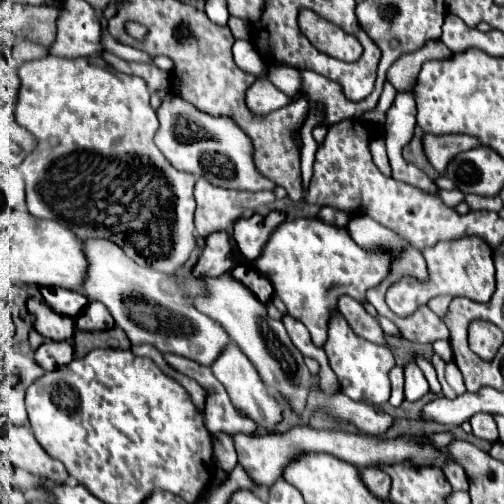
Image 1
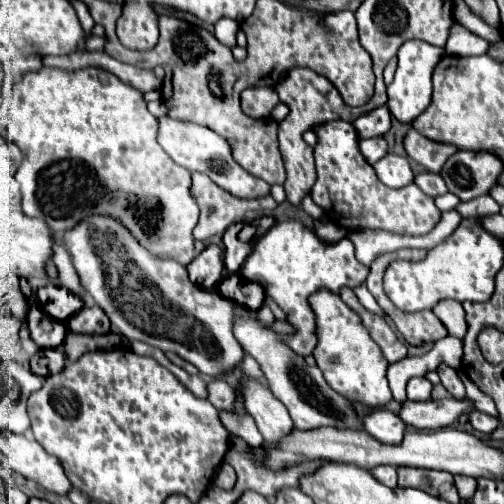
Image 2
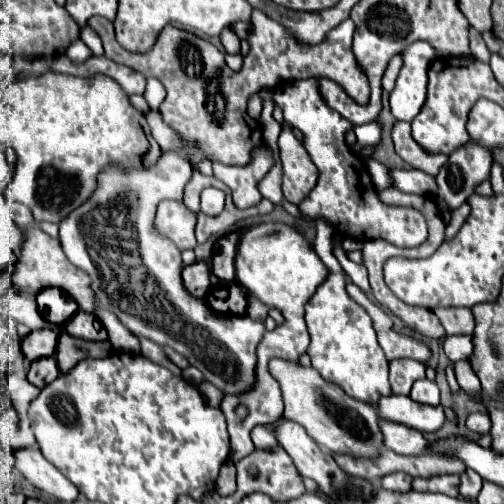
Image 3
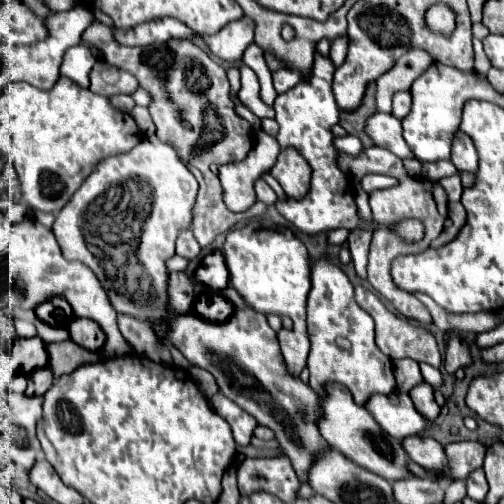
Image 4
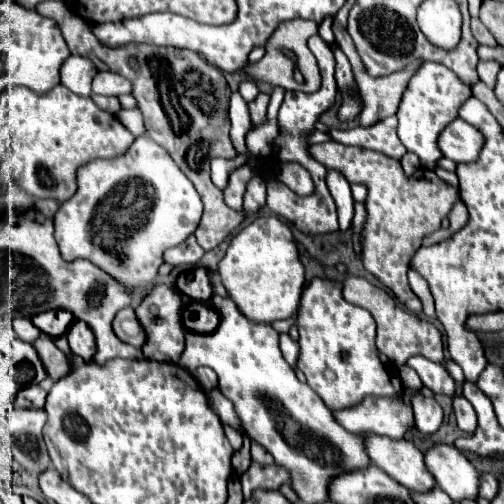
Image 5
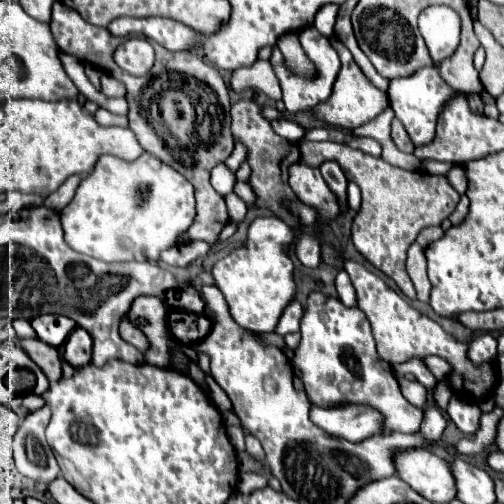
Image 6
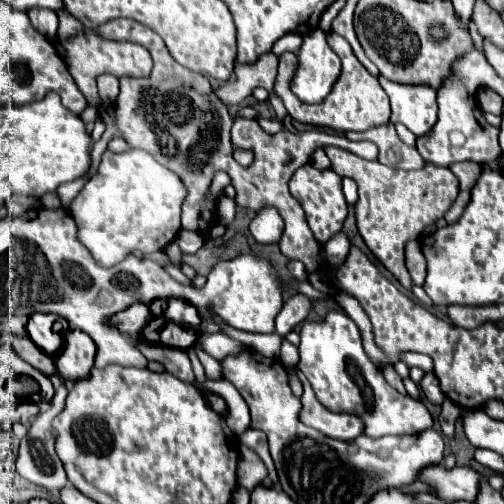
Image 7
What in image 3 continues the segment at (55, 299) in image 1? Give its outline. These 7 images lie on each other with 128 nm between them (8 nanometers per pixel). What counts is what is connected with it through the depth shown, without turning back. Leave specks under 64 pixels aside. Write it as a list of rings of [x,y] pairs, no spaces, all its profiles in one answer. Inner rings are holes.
[[[44,288],[38,294],[38,312],[44,320],[62,326],[66,324],[78,310],[78,304],[60,288]]]

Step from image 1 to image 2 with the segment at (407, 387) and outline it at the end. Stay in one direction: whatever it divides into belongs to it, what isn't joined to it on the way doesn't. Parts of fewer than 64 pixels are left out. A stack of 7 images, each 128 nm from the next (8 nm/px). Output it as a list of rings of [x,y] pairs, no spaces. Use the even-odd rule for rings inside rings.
[[[412,378],[408,382],[408,400],[426,402],[432,398],[432,384],[426,378]]]

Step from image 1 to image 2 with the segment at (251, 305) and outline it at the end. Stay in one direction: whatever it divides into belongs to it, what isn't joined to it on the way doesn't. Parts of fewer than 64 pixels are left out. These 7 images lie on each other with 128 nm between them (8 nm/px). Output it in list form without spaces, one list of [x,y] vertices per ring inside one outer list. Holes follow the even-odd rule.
[[[254,314],[238,316],[234,334],[236,334],[238,342],[242,344],[242,348],[258,360],[258,364],[268,380],[268,388],[288,408],[288,412],[294,420],[294,426],[298,430],[314,430],[314,428],[324,428],[324,426],[332,426],[332,428],[340,428],[340,430],[344,430],[344,428],[364,430],[362,416],[356,412],[354,404],[328,386],[320,368],[308,366],[302,356],[292,352],[280,340],[280,334],[274,334],[260,322],[256,322]]]

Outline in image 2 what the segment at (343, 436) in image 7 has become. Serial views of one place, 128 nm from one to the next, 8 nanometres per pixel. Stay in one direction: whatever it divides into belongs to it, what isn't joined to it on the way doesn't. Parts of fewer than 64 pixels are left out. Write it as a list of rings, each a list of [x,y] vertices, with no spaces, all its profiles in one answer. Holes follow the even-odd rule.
[[[406,400],[398,412],[400,420],[412,428],[418,430],[440,430],[456,422],[456,418],[472,410],[472,404],[468,400],[428,400],[428,402],[412,402]]]

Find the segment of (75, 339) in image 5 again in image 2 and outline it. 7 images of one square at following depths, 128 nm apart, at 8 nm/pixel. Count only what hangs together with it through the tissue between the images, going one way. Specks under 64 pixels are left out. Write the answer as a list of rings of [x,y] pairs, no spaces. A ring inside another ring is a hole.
[[[98,306],[92,308],[82,308],[76,312],[76,316],[68,318],[68,330],[76,334],[106,334],[110,332],[110,320],[100,312]]]

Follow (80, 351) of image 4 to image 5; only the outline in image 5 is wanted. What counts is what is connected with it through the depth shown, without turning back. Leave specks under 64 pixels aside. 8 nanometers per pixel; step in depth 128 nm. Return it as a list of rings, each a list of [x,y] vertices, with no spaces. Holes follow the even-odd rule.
[[[42,334],[32,346],[36,348],[36,352],[38,352],[38,356],[40,356],[40,360],[42,360],[44,368],[46,368],[46,372],[48,372],[48,376],[50,376],[54,382],[60,380],[60,376],[66,376],[66,374],[70,372],[70,362],[68,362],[68,358],[54,346],[54,342],[52,342],[48,336]]]

